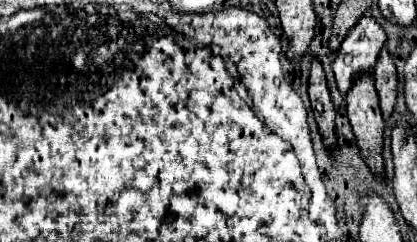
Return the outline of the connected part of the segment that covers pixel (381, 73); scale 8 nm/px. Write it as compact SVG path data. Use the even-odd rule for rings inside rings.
M383 48L379 54L379 60L373 72L373 80L375 80L375 90L381 102L381 114L387 120L393 114L393 106L397 98L397 72L395 72L395 64L387 48Z

